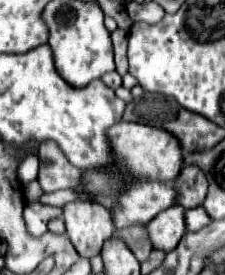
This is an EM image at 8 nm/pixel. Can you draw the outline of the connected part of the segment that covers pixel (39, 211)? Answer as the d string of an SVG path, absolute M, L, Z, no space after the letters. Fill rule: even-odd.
M28 202L24 208L24 220L32 236L42 236L48 230L46 222L52 218L56 218L54 206L44 206L40 202Z

